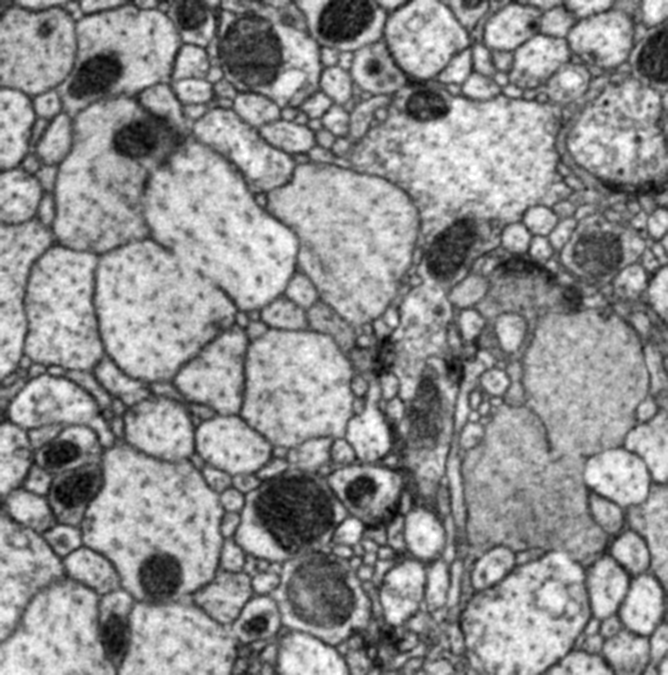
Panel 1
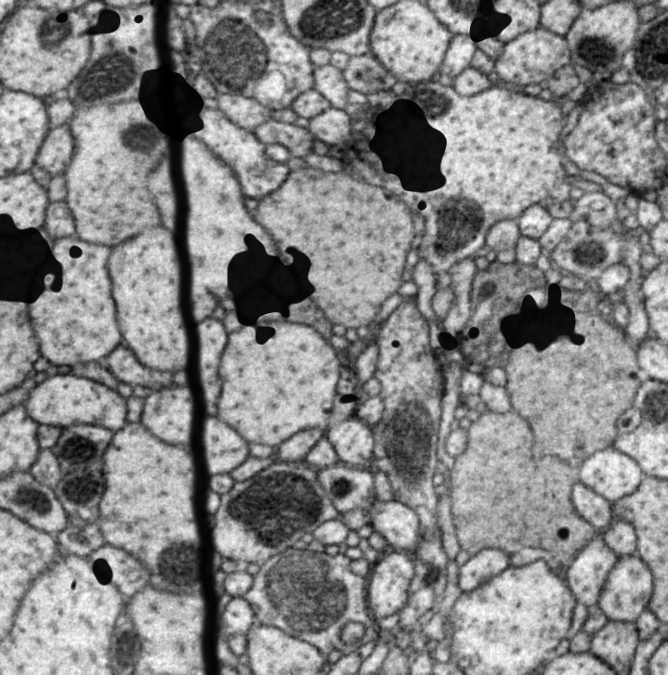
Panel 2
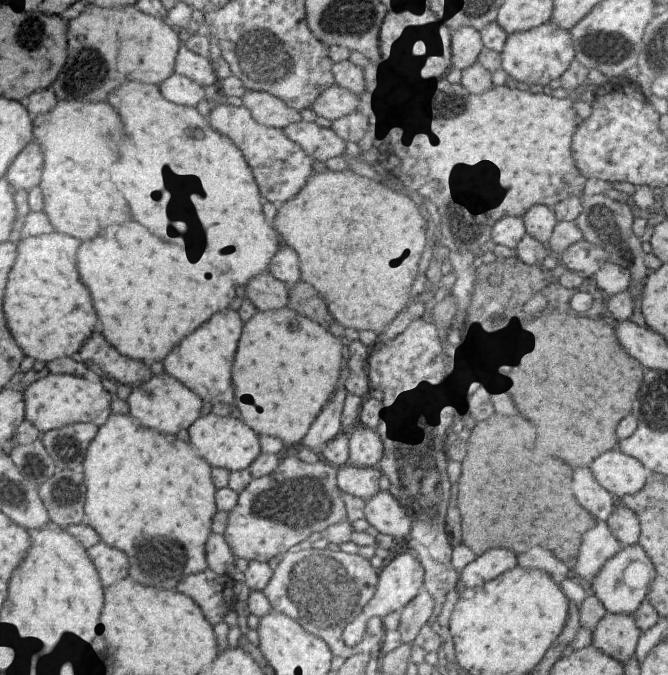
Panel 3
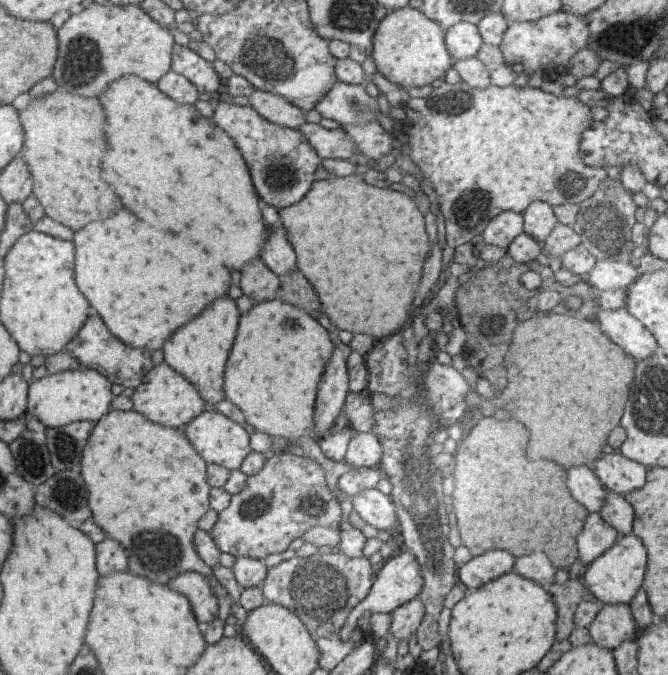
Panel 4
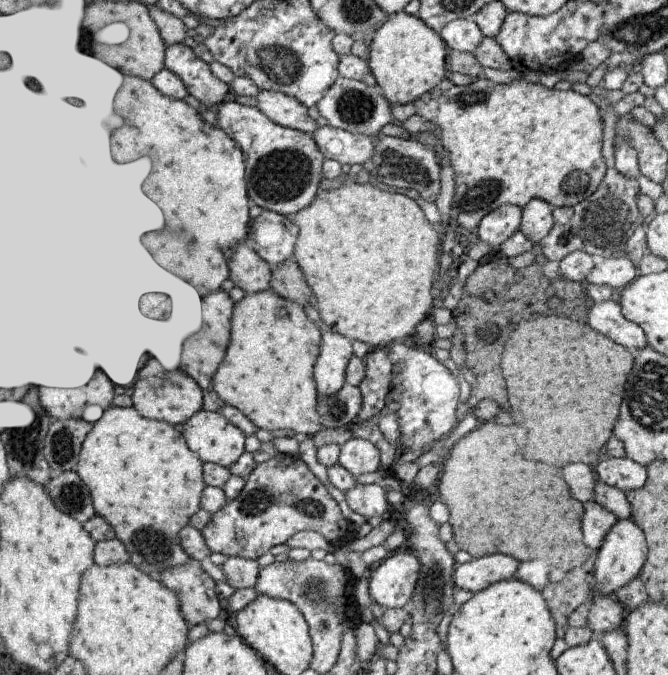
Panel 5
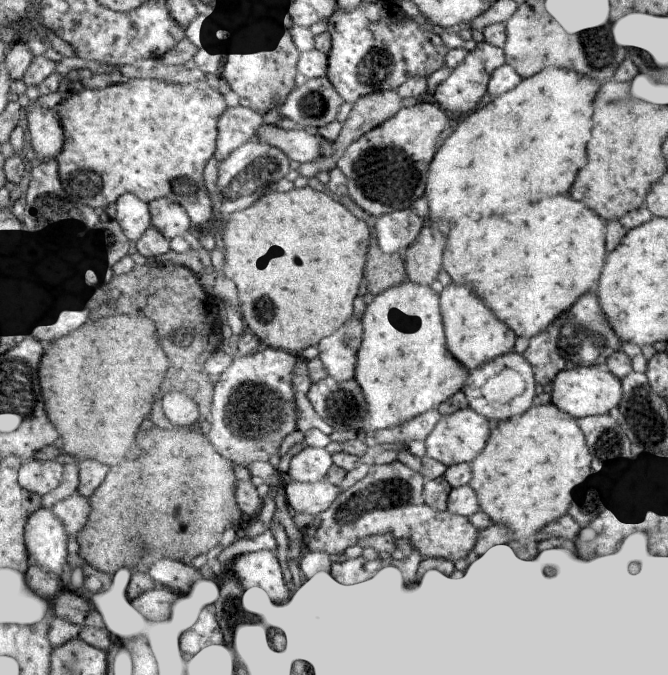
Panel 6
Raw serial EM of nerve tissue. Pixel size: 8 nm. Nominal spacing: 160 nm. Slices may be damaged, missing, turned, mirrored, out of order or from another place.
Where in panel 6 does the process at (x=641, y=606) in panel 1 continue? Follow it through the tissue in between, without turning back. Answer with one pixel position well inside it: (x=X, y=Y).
(x=46, y=542)

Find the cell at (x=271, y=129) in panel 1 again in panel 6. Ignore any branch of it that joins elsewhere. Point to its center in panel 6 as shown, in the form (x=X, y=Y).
(x=298, y=146)

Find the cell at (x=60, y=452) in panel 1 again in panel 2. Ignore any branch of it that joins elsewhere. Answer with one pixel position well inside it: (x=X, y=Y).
(x=80, y=448)

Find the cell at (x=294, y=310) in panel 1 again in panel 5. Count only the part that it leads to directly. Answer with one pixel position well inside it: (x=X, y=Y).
(x=249, y=271)

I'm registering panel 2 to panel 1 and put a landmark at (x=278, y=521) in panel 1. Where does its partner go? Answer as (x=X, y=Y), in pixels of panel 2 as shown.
(x=257, y=522)

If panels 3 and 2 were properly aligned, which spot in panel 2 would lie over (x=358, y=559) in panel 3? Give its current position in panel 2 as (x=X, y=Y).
(x=345, y=560)

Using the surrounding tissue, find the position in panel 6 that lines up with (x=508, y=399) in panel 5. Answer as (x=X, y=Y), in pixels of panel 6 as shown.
(x=159, y=399)

